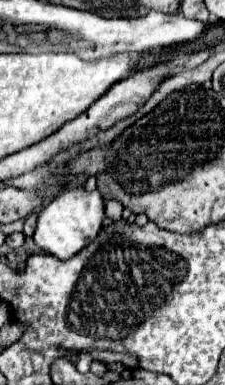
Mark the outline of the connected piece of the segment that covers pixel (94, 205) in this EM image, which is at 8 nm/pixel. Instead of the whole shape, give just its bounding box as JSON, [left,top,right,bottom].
[33,188,105,260]

